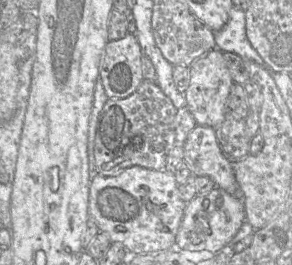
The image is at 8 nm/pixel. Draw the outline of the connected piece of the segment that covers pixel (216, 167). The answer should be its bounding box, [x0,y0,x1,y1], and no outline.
[183,125,240,196]

